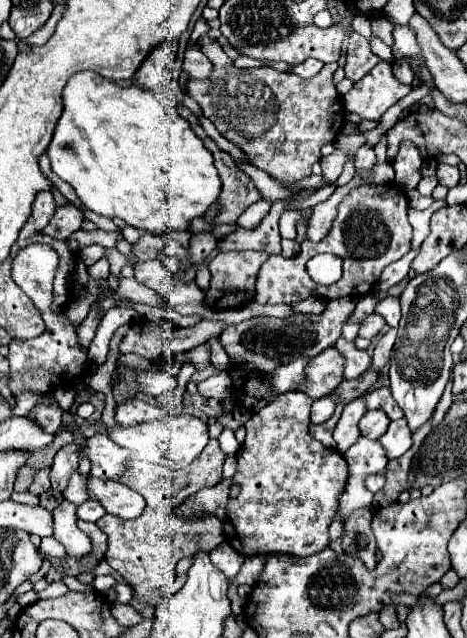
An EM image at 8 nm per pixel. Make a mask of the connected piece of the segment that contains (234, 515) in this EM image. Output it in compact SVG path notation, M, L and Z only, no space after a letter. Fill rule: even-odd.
M289 391L277 395L271 403L259 409L245 423L247 439L237 451L237 471L231 479L223 479L213 489L195 493L181 507L181 517L201 517L201 513L213 513L223 523L229 545L245 555L275 555L285 553L293 557L311 557L329 545L329 525L337 513L337 497L341 497L347 481L347 461L335 449L327 449L309 435L309 409L311 399L301 391ZM239 483L241 493L229 497L229 485Z

